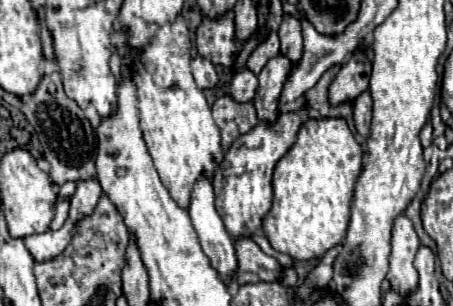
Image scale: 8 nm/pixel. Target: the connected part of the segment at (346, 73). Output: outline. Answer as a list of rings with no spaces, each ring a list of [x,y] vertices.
[[[364,50],[354,52],[350,56],[348,64],[340,68],[338,76],[334,78],[334,82],[330,86],[328,100],[332,102],[332,106],[344,104],[344,102],[354,102],[362,92],[366,92],[368,82],[370,82],[370,70],[372,70],[370,54]]]

